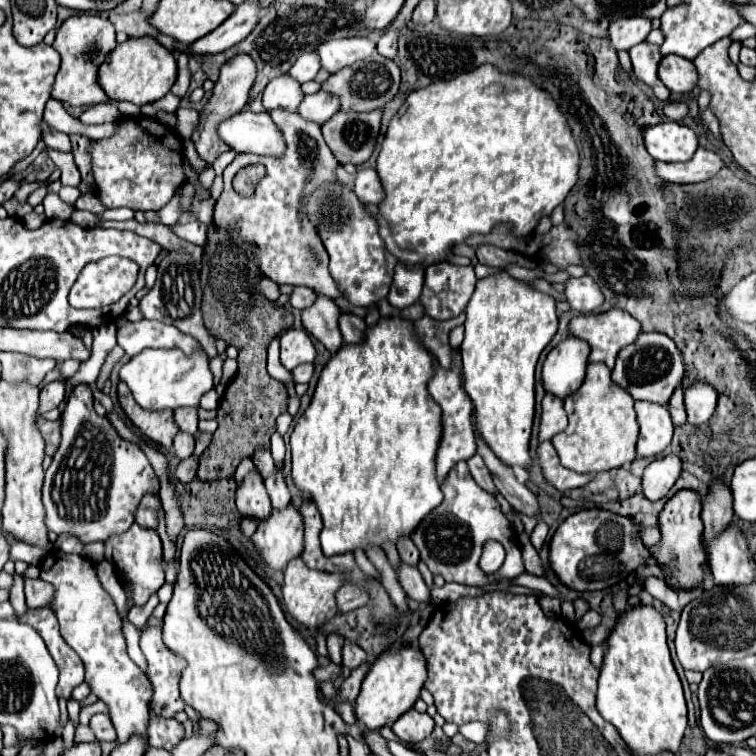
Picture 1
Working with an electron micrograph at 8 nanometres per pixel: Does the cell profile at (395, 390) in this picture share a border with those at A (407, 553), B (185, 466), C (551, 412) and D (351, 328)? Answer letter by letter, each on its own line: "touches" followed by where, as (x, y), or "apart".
A: touches (402, 536)
B: apart
C: apart
D: touches (357, 342)

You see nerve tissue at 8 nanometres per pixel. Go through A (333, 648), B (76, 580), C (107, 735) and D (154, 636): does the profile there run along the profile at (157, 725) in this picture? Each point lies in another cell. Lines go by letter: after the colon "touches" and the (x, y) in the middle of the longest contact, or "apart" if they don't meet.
A: apart
B: touches (147, 722)
C: apart
D: touches (160, 715)

